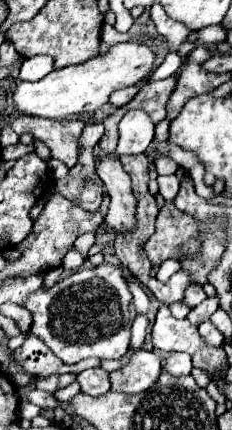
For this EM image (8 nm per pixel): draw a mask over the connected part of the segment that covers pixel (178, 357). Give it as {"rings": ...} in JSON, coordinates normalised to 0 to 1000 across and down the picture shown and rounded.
{"rings":[[[741,819],[741,828],[716,837],[707,856],[716,856],[733,870],[793,874],[793,870],[819,870],[819,860],[828,860],[828,842],[819,842],[819,828],[810,828],[810,823]]]}

